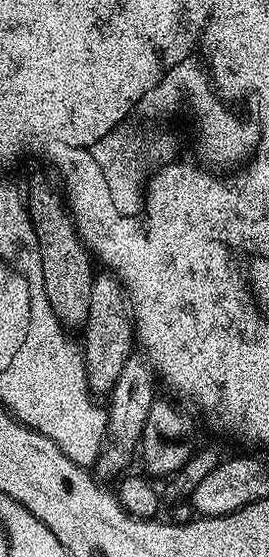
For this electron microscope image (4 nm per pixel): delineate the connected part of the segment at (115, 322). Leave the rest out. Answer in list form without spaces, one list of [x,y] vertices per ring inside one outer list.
[[[101,271],[96,274],[91,283],[90,311],[83,326],[85,341],[85,370],[87,383],[94,394],[108,395],[113,392],[115,383],[123,371],[123,363],[135,351],[135,322],[129,304],[129,296],[116,273]]]

